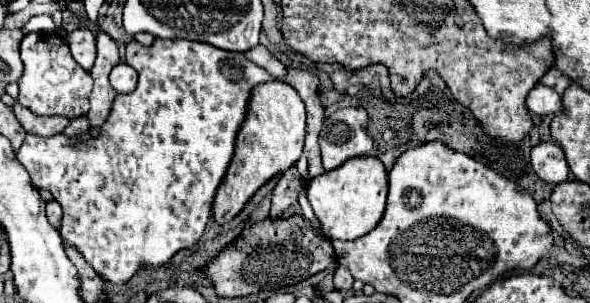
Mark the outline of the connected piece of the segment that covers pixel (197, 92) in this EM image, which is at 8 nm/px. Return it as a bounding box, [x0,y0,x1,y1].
[16,39,324,285]

